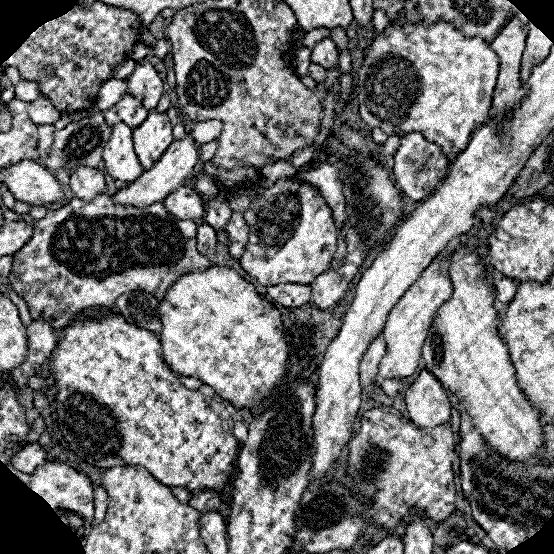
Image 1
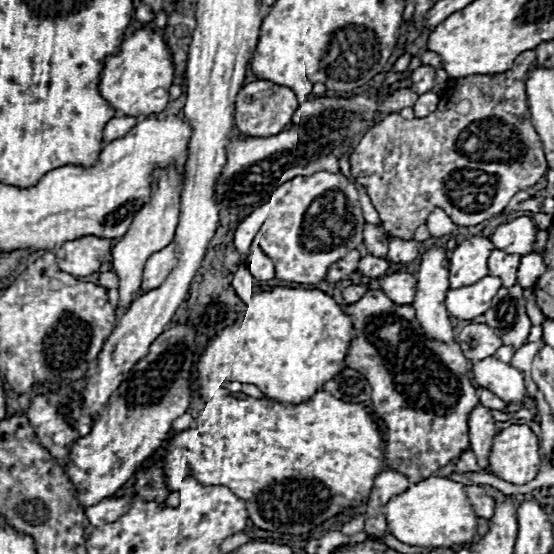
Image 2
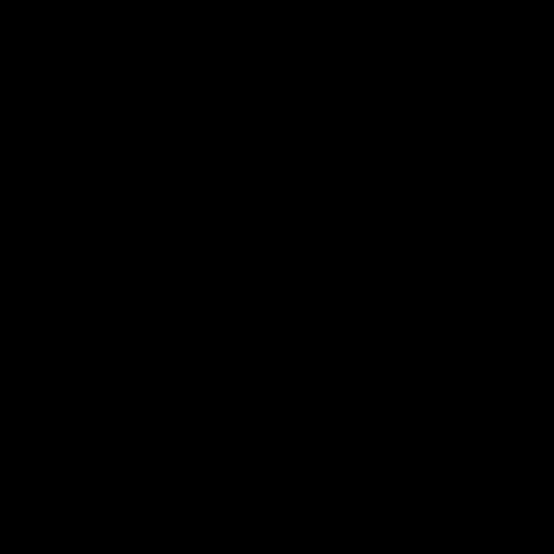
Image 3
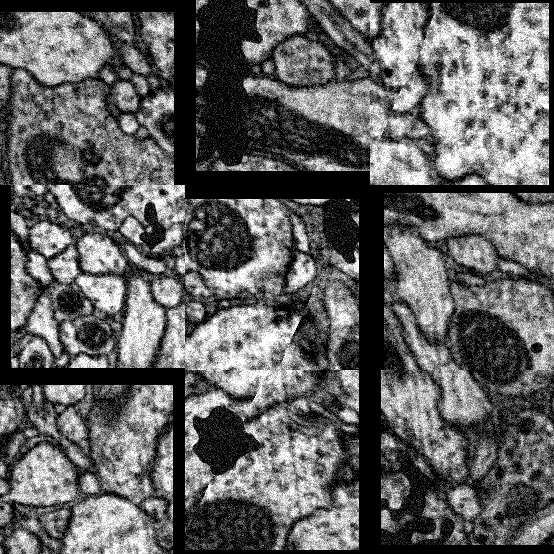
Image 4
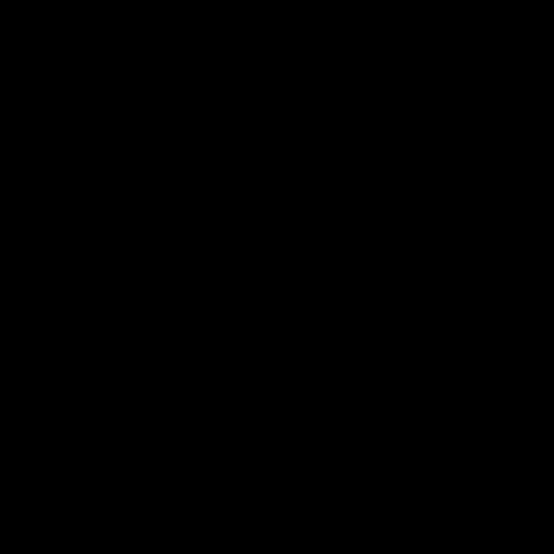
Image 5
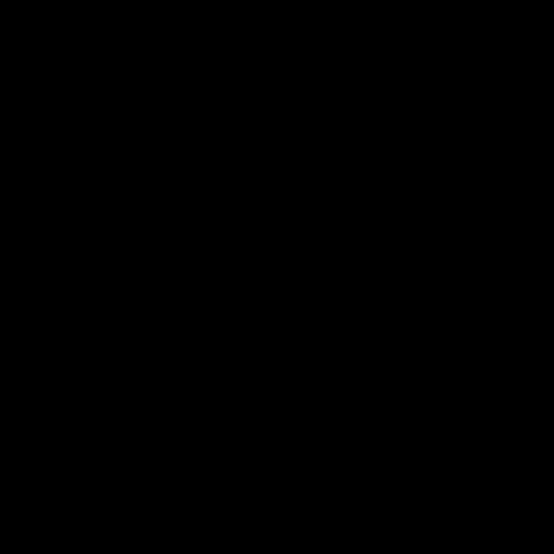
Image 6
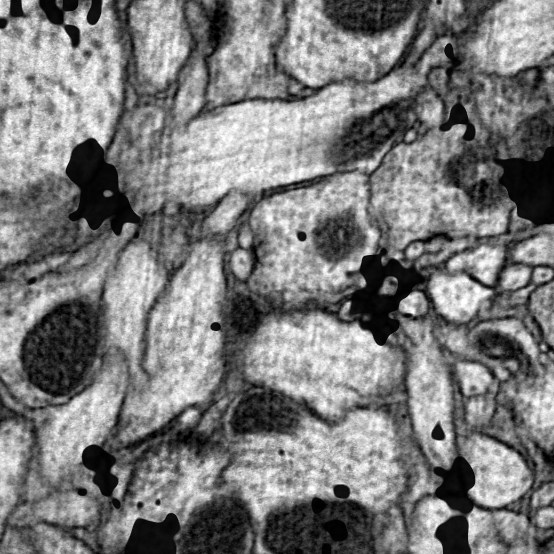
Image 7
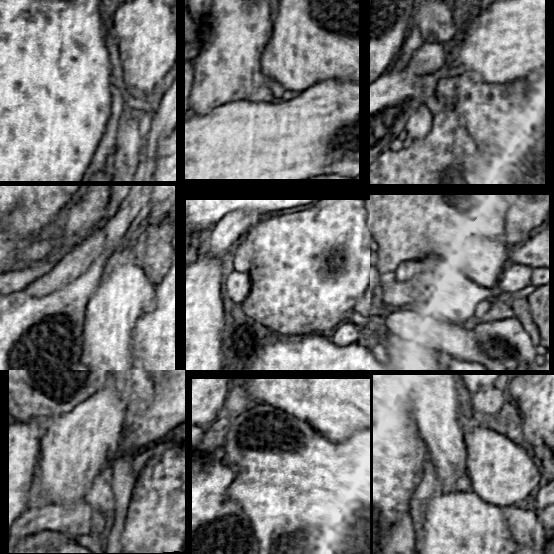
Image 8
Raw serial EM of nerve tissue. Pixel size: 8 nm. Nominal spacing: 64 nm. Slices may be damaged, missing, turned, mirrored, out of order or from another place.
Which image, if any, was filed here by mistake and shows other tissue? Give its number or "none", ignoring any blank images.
none

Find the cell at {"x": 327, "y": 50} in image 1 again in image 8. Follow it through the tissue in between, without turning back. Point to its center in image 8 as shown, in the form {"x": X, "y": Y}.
{"x": 421, "y": 123}

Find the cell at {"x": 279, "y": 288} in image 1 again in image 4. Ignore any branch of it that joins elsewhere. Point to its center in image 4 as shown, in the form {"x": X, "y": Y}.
{"x": 301, "y": 270}

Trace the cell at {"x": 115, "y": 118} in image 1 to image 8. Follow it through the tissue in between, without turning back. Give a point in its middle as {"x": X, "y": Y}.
{"x": 515, "y": 278}

